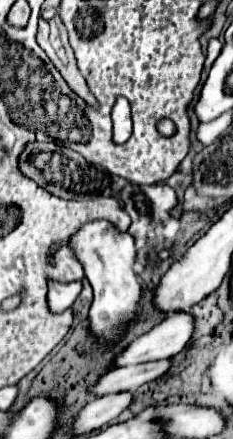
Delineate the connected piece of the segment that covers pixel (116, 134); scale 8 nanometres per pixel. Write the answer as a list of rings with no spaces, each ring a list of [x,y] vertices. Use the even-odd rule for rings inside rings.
[[[116,98],[112,106],[112,142],[124,144],[132,134],[132,120],[130,120],[130,104],[126,98]]]

